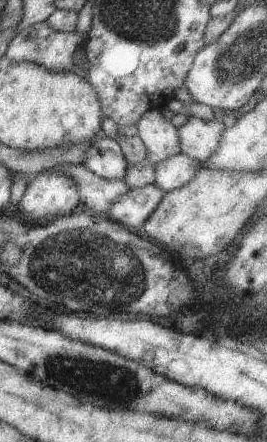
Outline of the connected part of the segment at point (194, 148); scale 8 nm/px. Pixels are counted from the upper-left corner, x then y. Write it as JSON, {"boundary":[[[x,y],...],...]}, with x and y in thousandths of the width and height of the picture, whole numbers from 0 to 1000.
{"boundary":[[[700,269],[678,287],[663,287],[663,328],[670,346],[723,360],[760,364],[798,346],[820,324],[820,305],[843,287],[820,274],[753,274],[753,269]]]}

